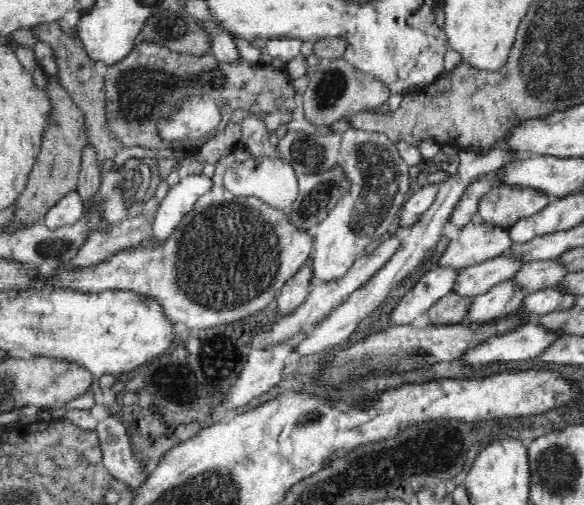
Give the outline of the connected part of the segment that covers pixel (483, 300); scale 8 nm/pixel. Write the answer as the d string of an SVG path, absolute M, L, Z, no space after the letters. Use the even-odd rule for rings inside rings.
M506 279L489 288L487 293L475 296L467 313L467 322L486 322L519 310L527 297L525 286Z

